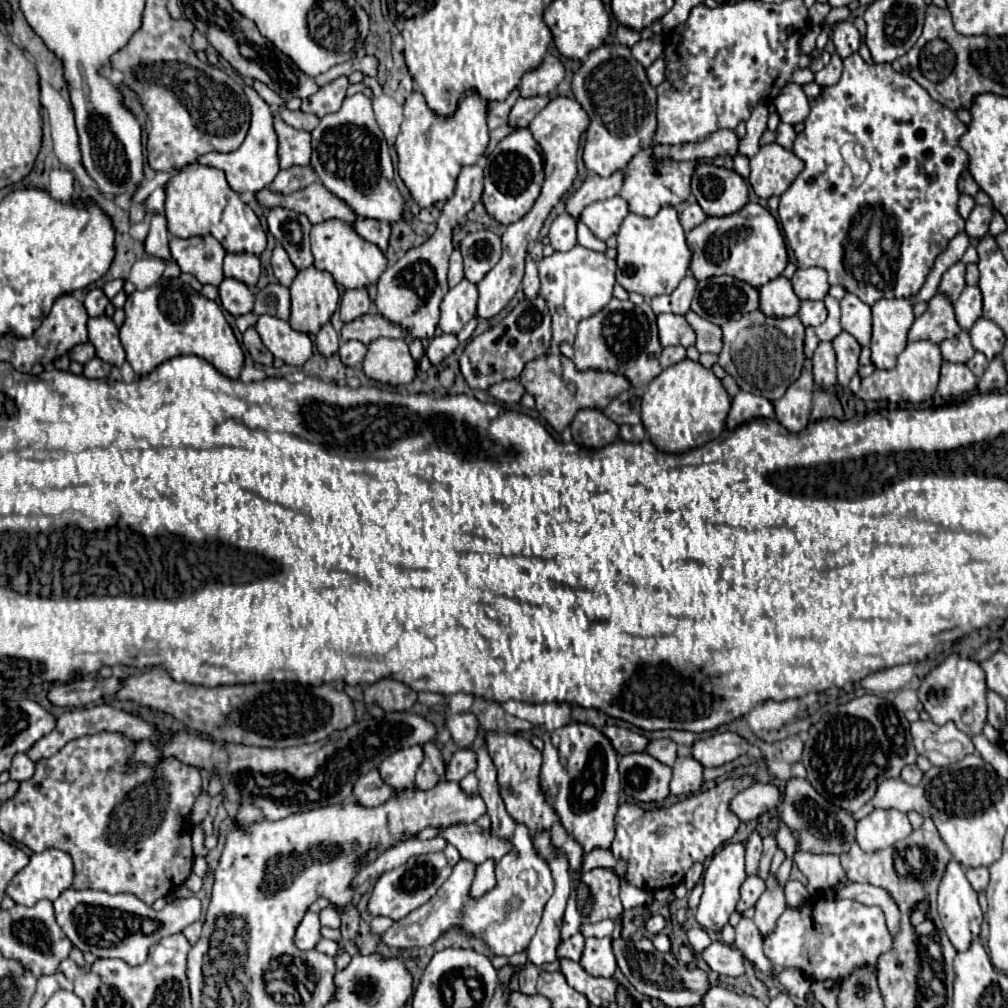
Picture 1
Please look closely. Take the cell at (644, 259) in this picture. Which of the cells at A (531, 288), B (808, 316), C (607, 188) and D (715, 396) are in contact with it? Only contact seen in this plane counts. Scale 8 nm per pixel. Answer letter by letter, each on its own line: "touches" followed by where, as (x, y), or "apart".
A: apart
B: apart
C: apart
D: apart

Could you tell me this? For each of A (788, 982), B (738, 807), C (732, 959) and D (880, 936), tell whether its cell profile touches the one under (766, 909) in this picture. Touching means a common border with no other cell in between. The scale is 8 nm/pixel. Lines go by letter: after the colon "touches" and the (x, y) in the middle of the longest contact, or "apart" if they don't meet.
A: apart
B: apart
C: apart
D: touches (775, 921)

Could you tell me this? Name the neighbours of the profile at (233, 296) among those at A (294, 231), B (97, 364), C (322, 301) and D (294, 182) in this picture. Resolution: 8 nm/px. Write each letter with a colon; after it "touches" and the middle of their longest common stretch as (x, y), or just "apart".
A: apart
B: apart
C: apart
D: apart

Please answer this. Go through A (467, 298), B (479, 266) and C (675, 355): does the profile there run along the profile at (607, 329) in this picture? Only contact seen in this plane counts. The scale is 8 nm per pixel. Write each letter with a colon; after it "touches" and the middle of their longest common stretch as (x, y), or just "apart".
A: apart
B: apart
C: touches (659, 359)

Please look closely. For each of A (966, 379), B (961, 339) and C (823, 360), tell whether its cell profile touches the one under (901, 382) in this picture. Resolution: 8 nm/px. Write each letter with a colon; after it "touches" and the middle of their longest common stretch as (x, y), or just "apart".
A: touches (938, 378)
B: touches (940, 352)
C: apart

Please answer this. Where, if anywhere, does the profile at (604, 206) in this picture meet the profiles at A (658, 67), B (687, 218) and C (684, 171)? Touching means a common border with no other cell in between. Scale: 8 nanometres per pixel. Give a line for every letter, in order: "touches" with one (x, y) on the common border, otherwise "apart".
A: apart
B: apart
C: touches (626, 202)

